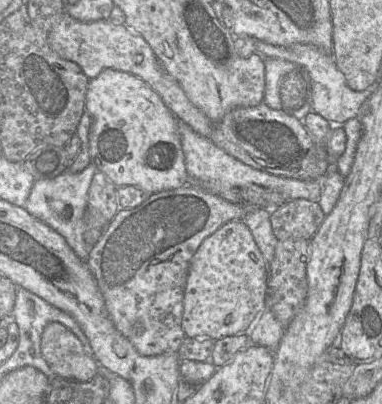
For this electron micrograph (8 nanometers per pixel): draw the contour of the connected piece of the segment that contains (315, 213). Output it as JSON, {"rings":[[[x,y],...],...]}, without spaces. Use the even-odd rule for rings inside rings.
{"rings":[[[306,199],[289,200],[269,213],[272,231],[278,241],[311,240],[326,217],[319,202]]]}

